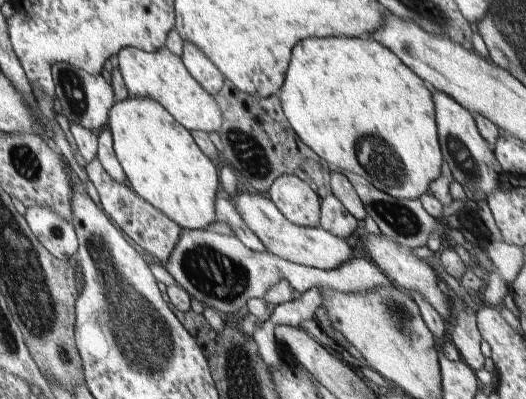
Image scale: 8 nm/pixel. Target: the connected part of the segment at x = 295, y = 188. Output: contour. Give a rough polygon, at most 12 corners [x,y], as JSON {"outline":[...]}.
{"outline":[[295,175],[267,195],[300,227],[319,226],[319,196]]}

